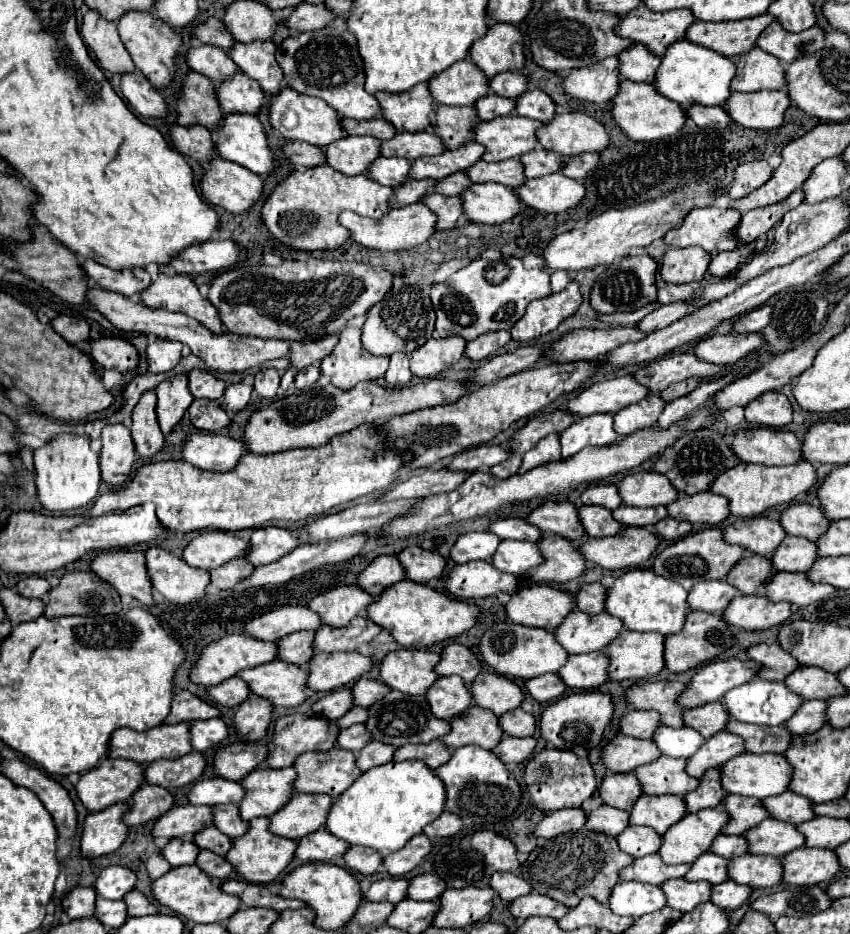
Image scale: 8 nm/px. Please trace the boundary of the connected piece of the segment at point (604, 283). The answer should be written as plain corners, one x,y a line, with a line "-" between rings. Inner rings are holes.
649,254
639,256
625,256
623,260
607,266
595,280
591,290
591,306
597,314
613,314
613,312
631,312
643,308
657,300
657,286
655,286
655,272
657,264

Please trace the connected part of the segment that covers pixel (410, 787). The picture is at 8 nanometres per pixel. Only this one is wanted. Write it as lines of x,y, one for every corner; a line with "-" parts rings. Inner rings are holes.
421,760
391,762
363,772
363,776
355,780
355,784
351,784
335,800
335,804
331,806
331,816
327,818
327,830
349,844
375,848
377,852
395,852
401,850
413,836
421,834
427,824
431,824
445,812
445,800
445,784
439,780
439,776
435,776
435,772
427,764
423,764

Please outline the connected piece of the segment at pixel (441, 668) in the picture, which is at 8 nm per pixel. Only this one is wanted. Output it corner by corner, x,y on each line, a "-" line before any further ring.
449,644
441,652
441,662
435,666
437,672
443,674
457,674
465,680
467,686
473,684
475,676
481,672
479,658
463,644

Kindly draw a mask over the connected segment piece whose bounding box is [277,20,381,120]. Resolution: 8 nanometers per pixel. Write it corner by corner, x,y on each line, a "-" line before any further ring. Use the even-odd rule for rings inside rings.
337,20
335,24
323,30
299,32
285,38
277,48
277,62
285,72
285,82
289,88
325,100
345,118
371,120
381,114
377,98
365,92
363,88
365,86
363,58
359,56
355,36
347,30
347,24
343,20

